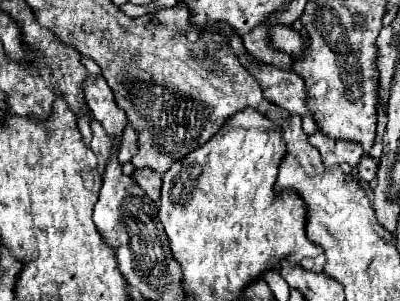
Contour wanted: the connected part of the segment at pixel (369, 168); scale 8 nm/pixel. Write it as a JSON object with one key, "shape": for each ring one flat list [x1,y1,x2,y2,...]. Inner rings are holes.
{"shape":[[364,155,362,161,358,163,358,175,360,175,360,179,364,179,366,183,372,181,374,175,376,175,376,161,370,159,368,155]]}

